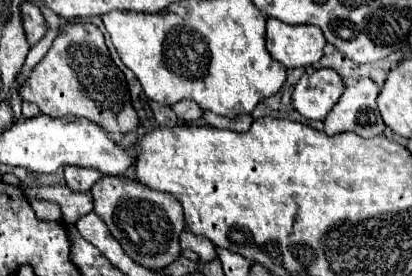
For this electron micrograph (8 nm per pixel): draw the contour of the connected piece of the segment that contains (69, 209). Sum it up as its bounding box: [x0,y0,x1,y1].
[24,187,92,225]

